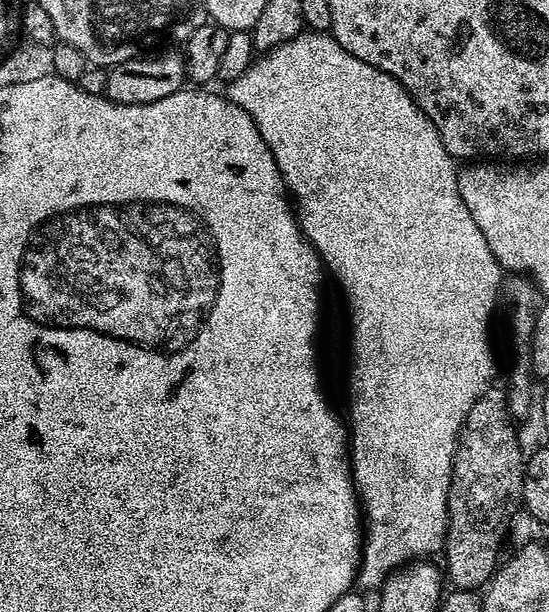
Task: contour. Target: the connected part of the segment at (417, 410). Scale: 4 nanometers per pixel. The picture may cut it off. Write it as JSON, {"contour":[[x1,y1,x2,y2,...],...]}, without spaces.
{"contour":[[303,32,297,34,292,40,288,40,284,44,277,46,275,50,265,51,261,56,255,57,253,64,248,68,248,72,244,72,244,76,240,76,235,82,229,83,224,90,225,97,234,102,240,108,244,108,244,112,248,112,252,116,252,120,256,124,256,128,260,132,260,136,268,144,268,148,272,152,272,156,276,160,276,164,280,168,282,178,286,181,286,188,289,197,292,199,293,209,296,211,298,226,302,230,302,234,306,237,306,241,310,243,312,249,316,251,319,258,322,259,322,265,332,277,338,281,337,289,341,294,348,298,348,305,351,309,351,324,348,331,349,337,354,337,354,350,352,346,352,361,348,366,348,385,350,387,350,421,352,427,352,441,350,442,350,473,354,476,354,488,358,492,358,501,364,511,364,541,362,544,362,564,356,579,357,585,363,591,377,591,382,583,390,577,391,573,403,564,409,563,411,560,426,560,443,549,444,539,446,536,446,497,450,491,450,477,454,471,454,447,458,444,458,433,462,430,462,422,468,416,468,412,472,408,472,404,476,404,476,400,486,393,490,382,494,378,494,350,490,347,490,317,494,314,494,305,497,307,500,302,500,291,504,281,504,271,499,266,496,256,492,256,492,252,488,248,488,240,484,240,484,232,480,232,480,228,476,228,476,220,472,220,472,216,468,212,468,208,464,204,464,200,458,191,458,172,459,167,456,165,456,159,444,148,444,144,440,140,440,132,432,124,432,120,428,120,428,116,418,107,412,100,409,92,403,88,392,76,388,76,384,72,380,72,380,68,372,68,372,64,364,64,364,60,360,60,356,56,352,56,346,51,333,34,329,32]]}

